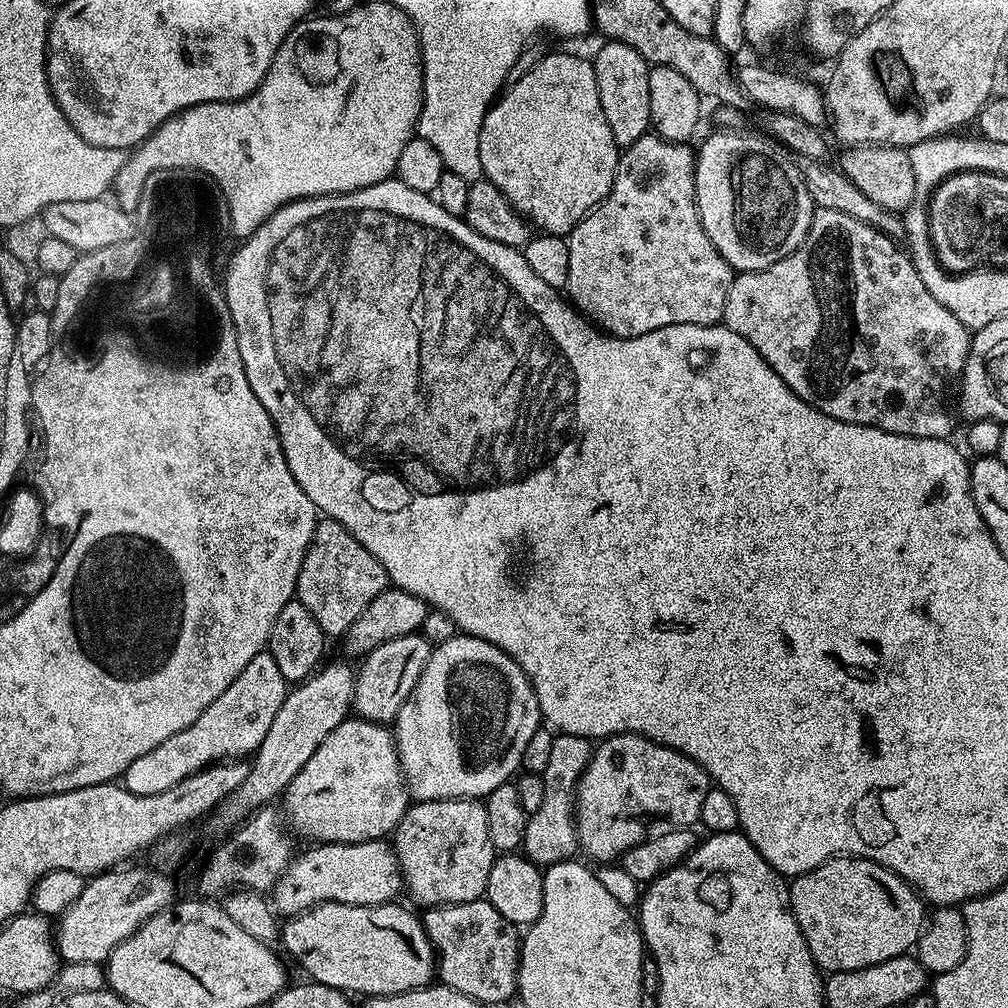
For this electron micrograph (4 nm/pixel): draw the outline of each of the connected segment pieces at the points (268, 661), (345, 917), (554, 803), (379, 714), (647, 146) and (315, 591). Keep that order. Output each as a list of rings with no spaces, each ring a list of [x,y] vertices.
[[[267,650],[259,652],[250,666],[202,710],[198,722],[186,726],[186,730],[178,730],[162,746],[154,746],[150,754],[142,754],[142,758],[130,762],[122,777],[124,788],[134,794],[162,794],[162,790],[170,790],[182,778],[193,776],[210,764],[251,757],[262,746],[262,738],[266,738],[289,691],[289,681],[282,678],[282,670],[278,670],[272,655]]]
[[[389,902],[386,904],[317,904],[315,908],[308,908],[304,912],[299,912],[297,916],[287,917],[282,924],[282,944],[284,948],[309,972],[311,979],[318,984],[334,986],[338,990],[349,994],[355,994],[360,998],[369,996],[393,996],[399,992],[409,992],[415,988],[427,988],[433,983],[438,972],[438,961],[436,959],[436,949],[433,948],[430,938],[424,929],[424,921],[419,915],[411,912],[411,907],[403,908],[400,902]]]
[[[574,734],[553,735],[550,746],[550,762],[542,773],[546,782],[546,799],[537,812],[528,817],[526,834],[522,845],[523,855],[537,866],[557,864],[573,859],[580,848],[580,836],[576,833],[576,785],[586,770],[594,751],[589,737]]]
[[[411,632],[402,638],[390,638],[390,642],[382,642],[382,646],[363,657],[361,664],[364,665],[358,668],[352,699],[355,715],[362,720],[372,720],[375,724],[387,725],[395,721],[398,710],[402,710],[414,686],[418,686],[418,678],[422,678],[422,670],[426,670],[433,647],[423,634]]]
[[[649,134],[623,149],[610,194],[566,237],[570,250],[567,299],[607,335],[641,336],[662,326],[720,324],[724,319],[734,269],[718,254],[702,226],[696,205],[696,152],[688,147]]]
[[[327,518],[317,523],[316,536],[312,539],[307,554],[304,555],[302,570],[298,574],[295,599],[300,600],[302,606],[310,610],[310,614],[314,614],[325,637],[343,637],[362,614],[362,610],[366,610],[366,606],[370,606],[370,602],[374,602],[374,598],[378,598],[378,594],[382,594],[389,587],[390,581],[382,562],[378,562],[378,558],[374,558],[374,554],[370,554],[370,550],[366,550],[366,546],[362,546],[362,542],[358,542],[358,538],[350,534],[350,530],[346,530],[346,526]]]

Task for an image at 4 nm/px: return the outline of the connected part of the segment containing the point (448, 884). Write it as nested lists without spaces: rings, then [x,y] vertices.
[[[479,799],[417,800],[409,803],[394,833],[394,851],[406,892],[412,895],[411,903],[419,906],[461,904],[481,899],[487,893],[492,863],[498,855],[490,842],[490,825],[486,823],[486,810]]]

